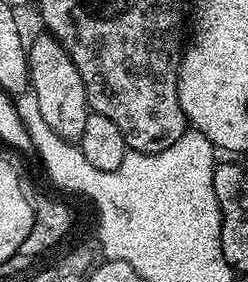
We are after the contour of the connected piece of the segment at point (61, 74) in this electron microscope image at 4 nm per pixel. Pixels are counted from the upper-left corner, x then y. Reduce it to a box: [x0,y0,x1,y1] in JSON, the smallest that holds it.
[28,33,90,141]

